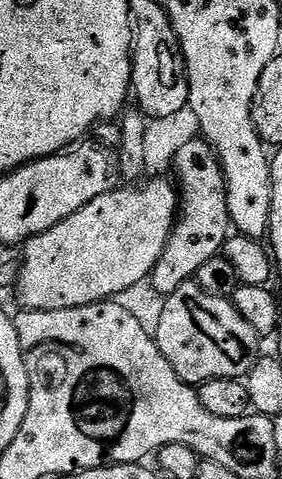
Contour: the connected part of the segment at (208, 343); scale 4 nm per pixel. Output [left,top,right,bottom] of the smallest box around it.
[155,281,261,387]

